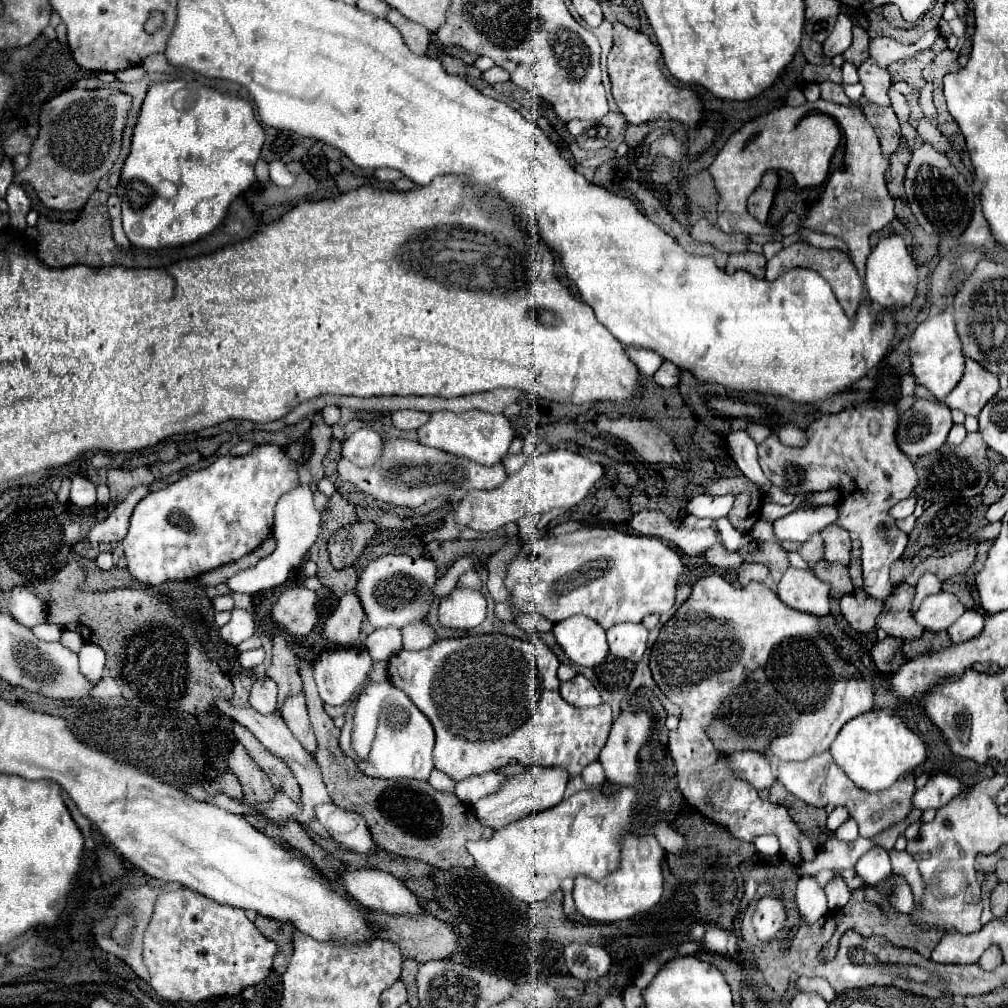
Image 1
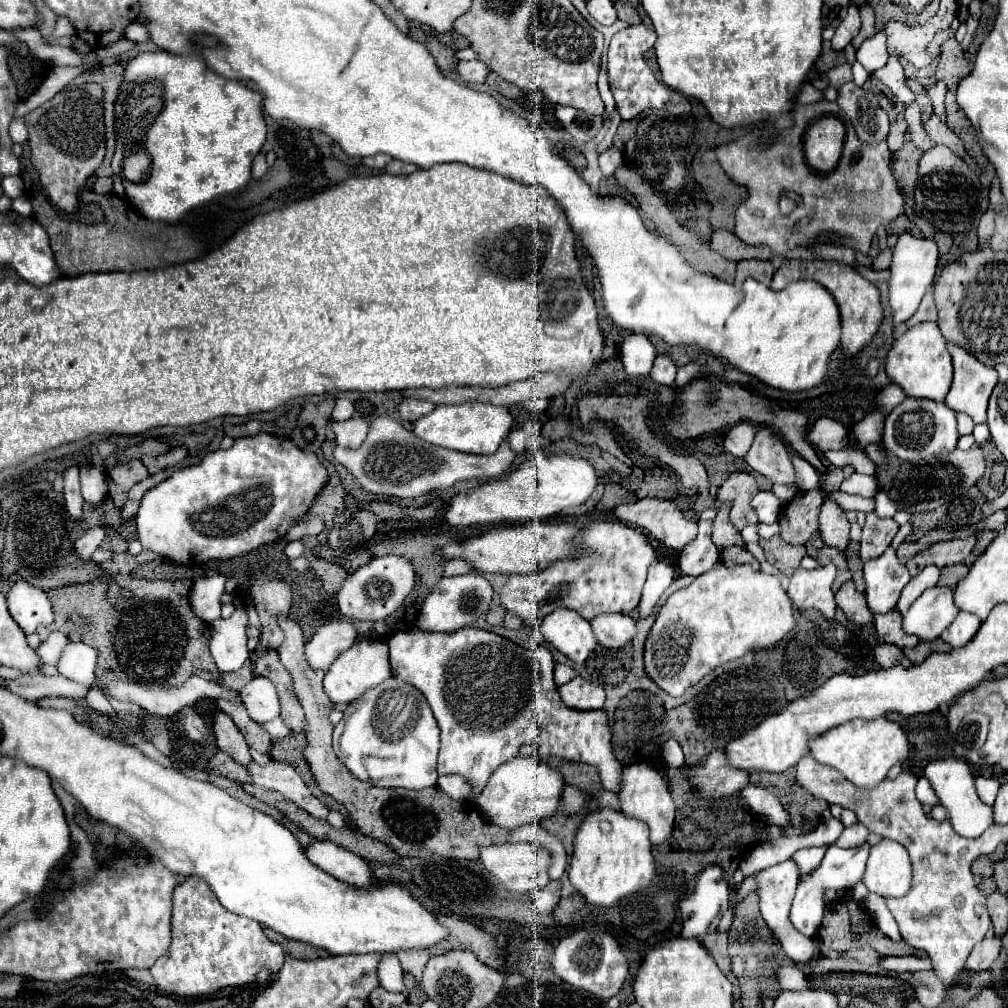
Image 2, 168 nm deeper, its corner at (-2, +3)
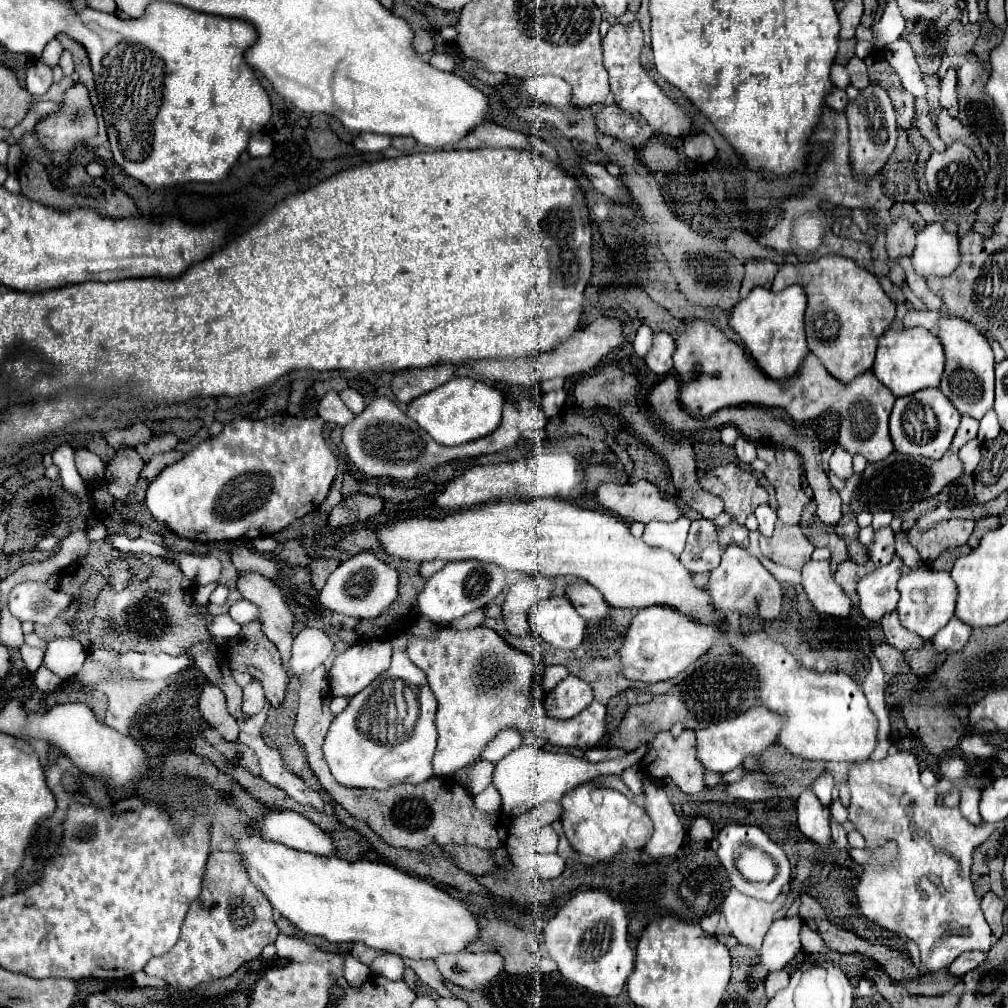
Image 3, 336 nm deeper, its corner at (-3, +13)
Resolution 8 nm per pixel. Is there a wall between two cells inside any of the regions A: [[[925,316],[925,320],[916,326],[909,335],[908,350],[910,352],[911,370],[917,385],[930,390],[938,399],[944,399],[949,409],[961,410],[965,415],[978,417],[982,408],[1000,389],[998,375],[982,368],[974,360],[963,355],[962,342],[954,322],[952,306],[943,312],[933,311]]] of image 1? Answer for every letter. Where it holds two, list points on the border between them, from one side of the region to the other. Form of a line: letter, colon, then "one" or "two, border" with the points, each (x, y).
A: two, border (966, 359), (964, 371), (960, 379), (943, 398)

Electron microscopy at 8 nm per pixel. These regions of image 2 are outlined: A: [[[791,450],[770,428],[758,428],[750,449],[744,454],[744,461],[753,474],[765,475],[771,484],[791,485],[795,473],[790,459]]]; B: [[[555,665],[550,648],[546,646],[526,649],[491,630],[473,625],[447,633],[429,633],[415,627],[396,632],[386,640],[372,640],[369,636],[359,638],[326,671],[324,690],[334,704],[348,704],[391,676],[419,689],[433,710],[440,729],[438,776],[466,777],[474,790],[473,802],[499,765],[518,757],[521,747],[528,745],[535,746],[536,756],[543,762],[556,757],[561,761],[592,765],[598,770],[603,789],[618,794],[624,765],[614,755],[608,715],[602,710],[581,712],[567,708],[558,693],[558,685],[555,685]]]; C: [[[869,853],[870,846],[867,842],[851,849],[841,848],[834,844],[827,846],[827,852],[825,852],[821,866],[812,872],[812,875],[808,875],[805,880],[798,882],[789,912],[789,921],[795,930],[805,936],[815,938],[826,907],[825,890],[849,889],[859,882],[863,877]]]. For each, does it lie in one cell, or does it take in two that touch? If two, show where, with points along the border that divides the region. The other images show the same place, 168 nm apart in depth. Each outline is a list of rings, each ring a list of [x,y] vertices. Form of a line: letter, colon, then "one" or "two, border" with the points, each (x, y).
A: one
B: two, border (386, 640), (389, 658), (392, 675)
C: one

